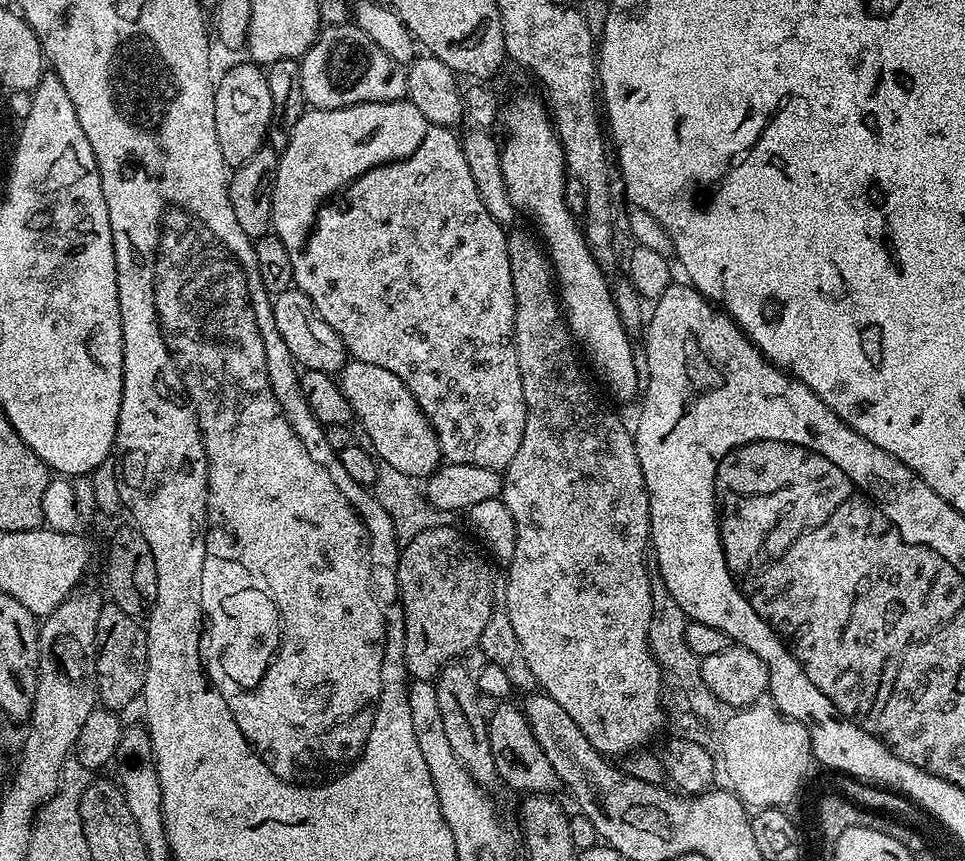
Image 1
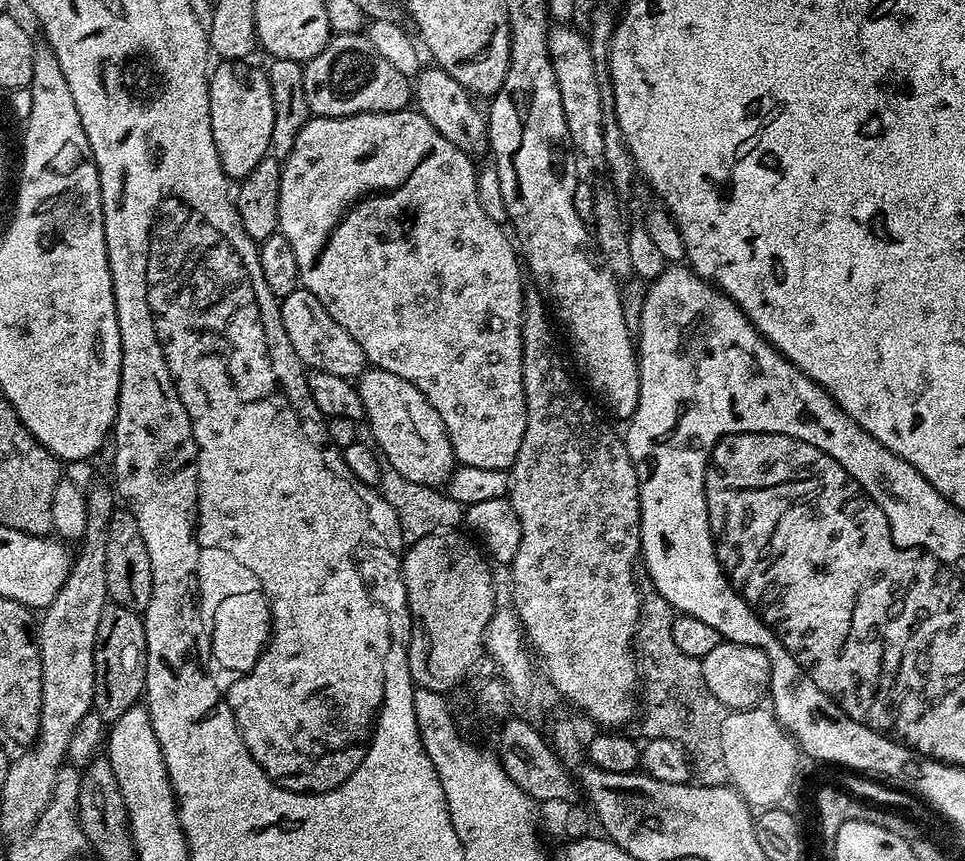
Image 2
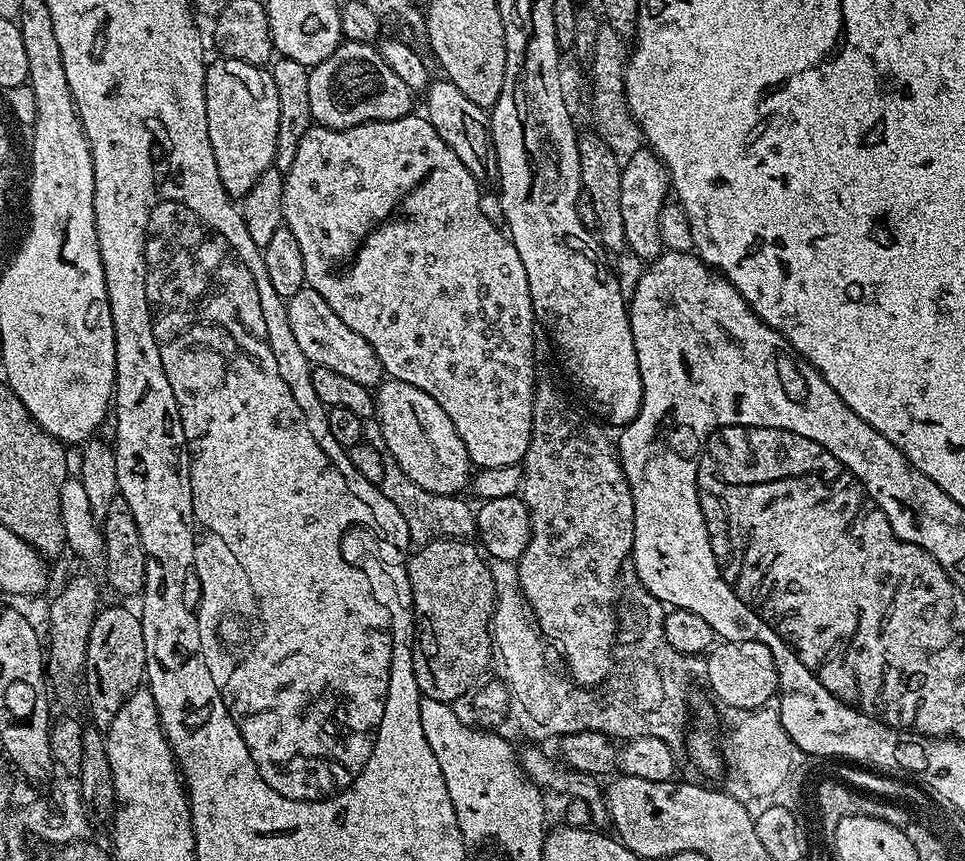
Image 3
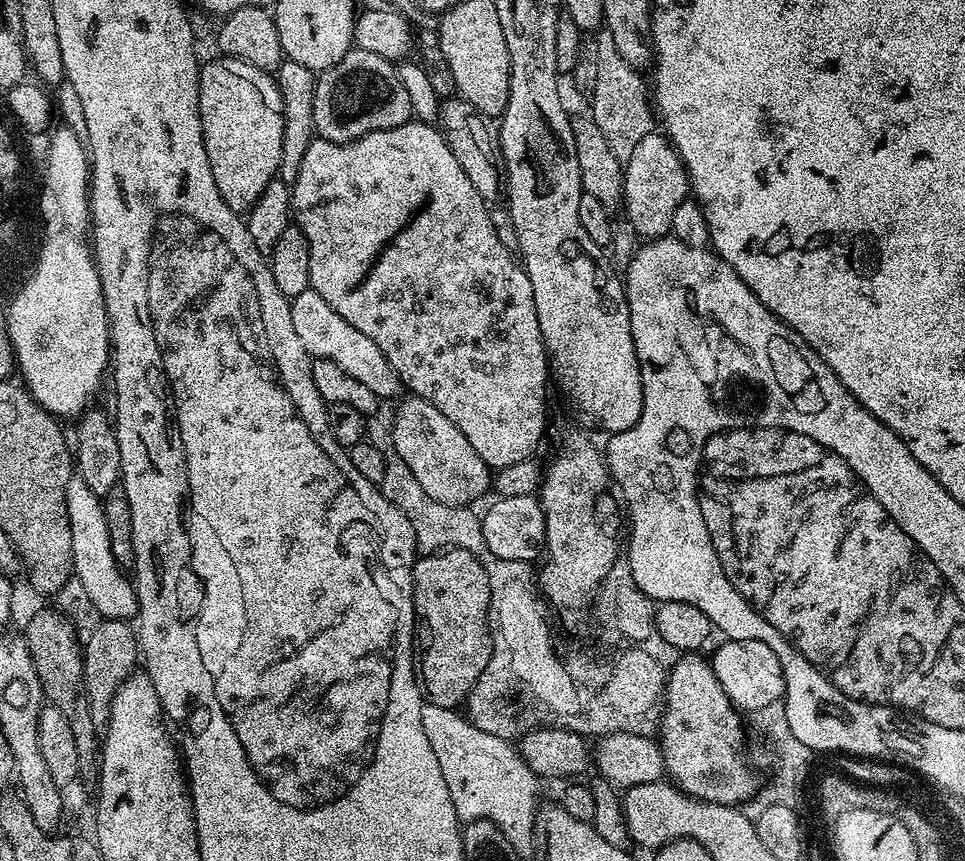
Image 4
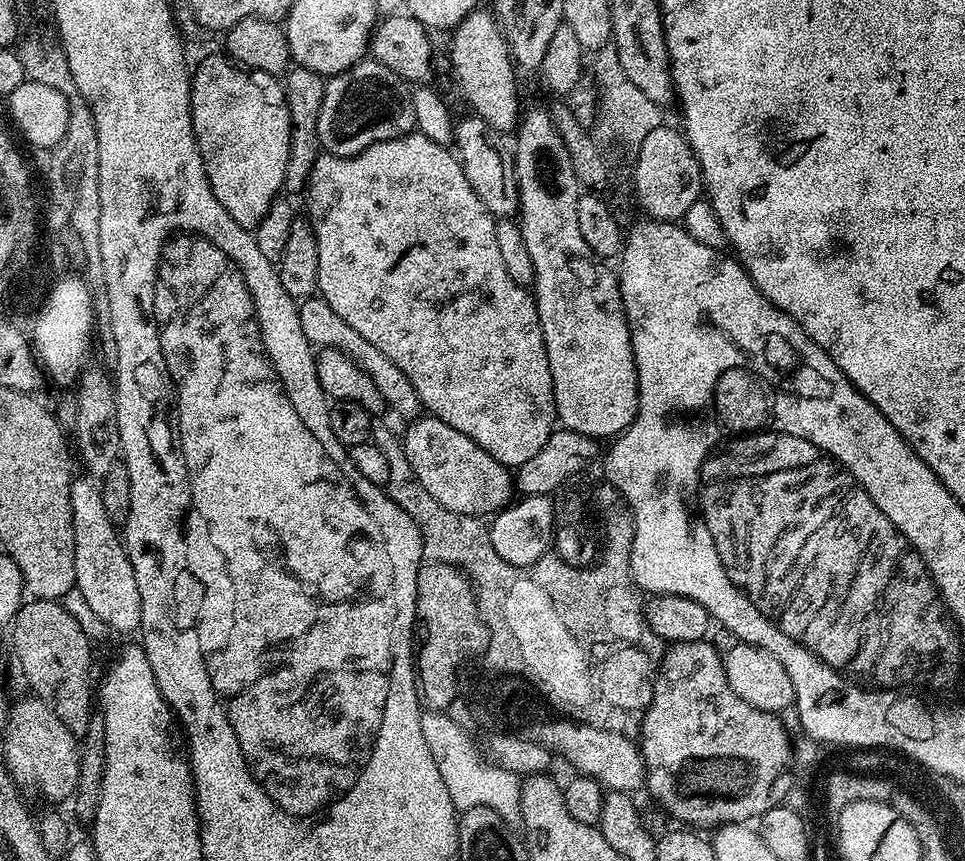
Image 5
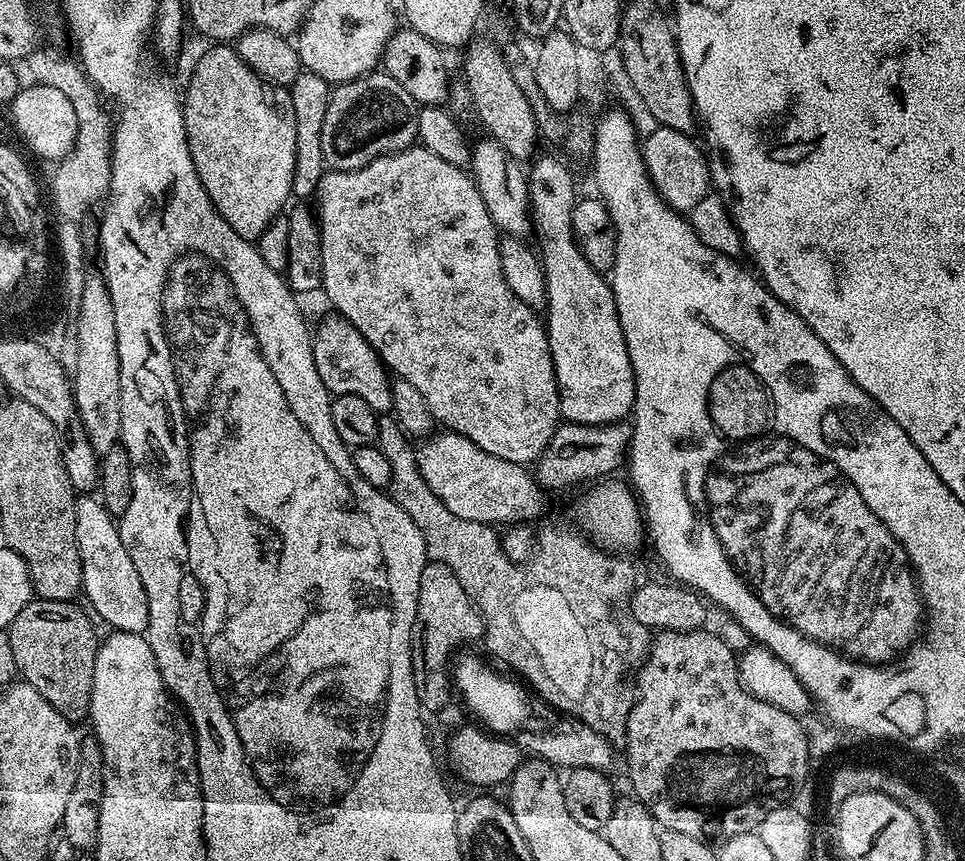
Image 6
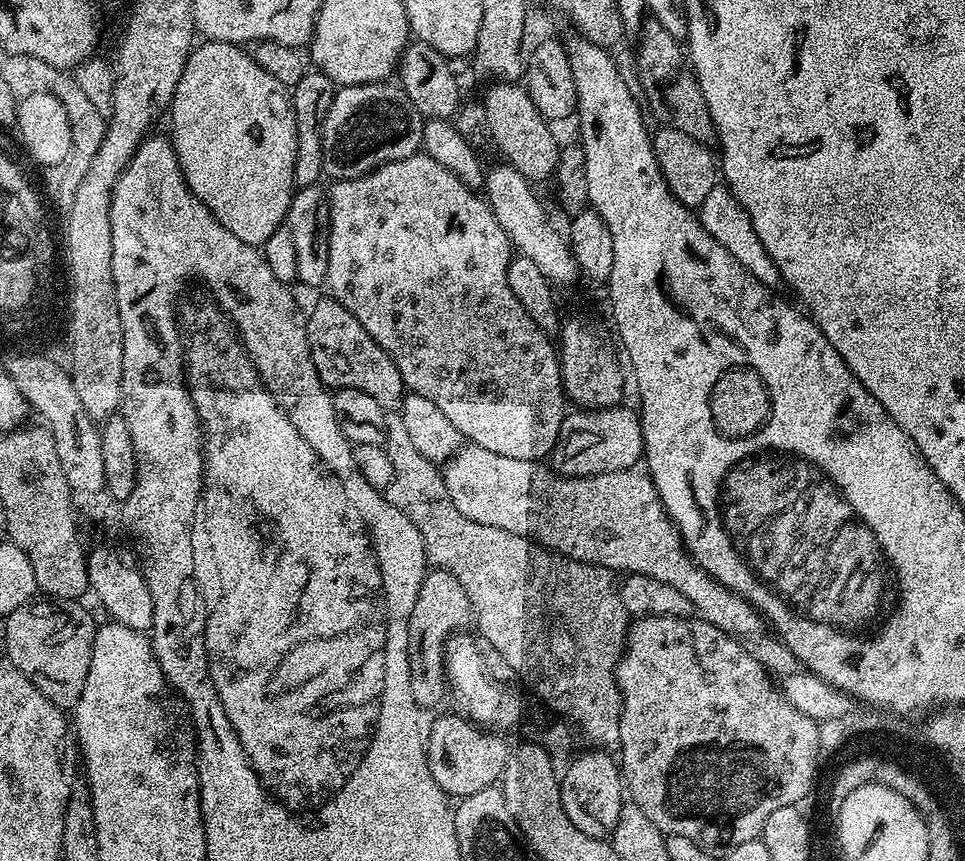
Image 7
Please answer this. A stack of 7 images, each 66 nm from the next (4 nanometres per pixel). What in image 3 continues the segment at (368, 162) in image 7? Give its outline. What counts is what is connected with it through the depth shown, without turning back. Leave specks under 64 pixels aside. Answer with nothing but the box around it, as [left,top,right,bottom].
[310,39,414,128]

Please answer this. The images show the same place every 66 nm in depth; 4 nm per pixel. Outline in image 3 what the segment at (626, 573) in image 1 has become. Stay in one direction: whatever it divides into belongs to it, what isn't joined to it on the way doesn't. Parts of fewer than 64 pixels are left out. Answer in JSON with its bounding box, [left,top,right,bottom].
[514,383,634,686]

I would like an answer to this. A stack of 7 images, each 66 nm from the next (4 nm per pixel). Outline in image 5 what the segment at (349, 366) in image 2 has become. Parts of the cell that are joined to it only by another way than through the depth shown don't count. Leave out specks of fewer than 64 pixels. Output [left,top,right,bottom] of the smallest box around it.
[298,298,422,422]

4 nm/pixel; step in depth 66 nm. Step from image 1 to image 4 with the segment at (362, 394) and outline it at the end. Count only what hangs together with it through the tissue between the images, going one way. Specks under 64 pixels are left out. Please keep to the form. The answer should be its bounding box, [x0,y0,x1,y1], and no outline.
[390,395,494,506]

